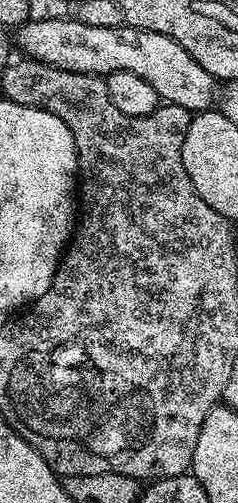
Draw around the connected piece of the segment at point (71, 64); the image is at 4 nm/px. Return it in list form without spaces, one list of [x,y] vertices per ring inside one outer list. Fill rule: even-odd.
[[[64,16],[61,18],[41,18],[26,22],[17,30],[17,46],[24,50],[28,59],[44,62],[50,66],[56,66],[69,72],[78,74],[97,74],[106,76],[117,72],[133,72],[133,76],[141,76],[141,80],[146,80],[157,91],[160,103],[180,106],[192,112],[202,112],[210,110],[216,105],[217,90],[215,86],[217,80],[177,40],[169,36],[161,36],[161,32],[149,32],[148,30],[139,30],[136,26],[114,26],[113,28],[93,28],[93,24],[85,24],[79,21],[75,16]]]

